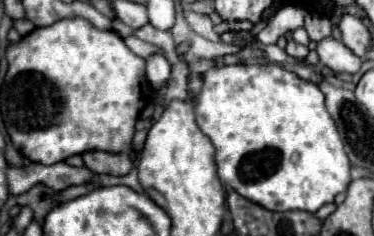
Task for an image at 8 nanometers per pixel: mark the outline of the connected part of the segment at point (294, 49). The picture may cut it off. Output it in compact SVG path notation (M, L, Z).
M289 40L287 42L287 54L293 56L293 58L297 58L297 60L305 60L307 54L309 54L309 48L307 46L301 46L301 44L293 42L293 40Z

